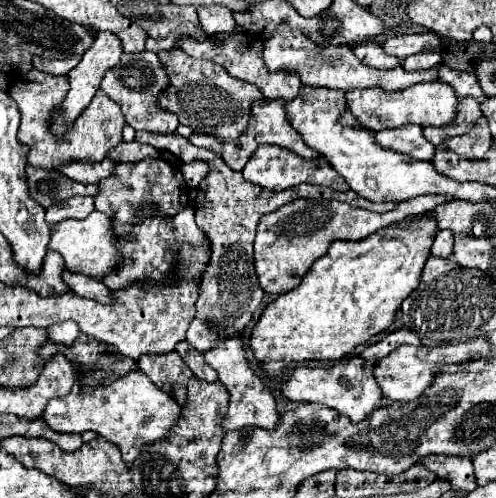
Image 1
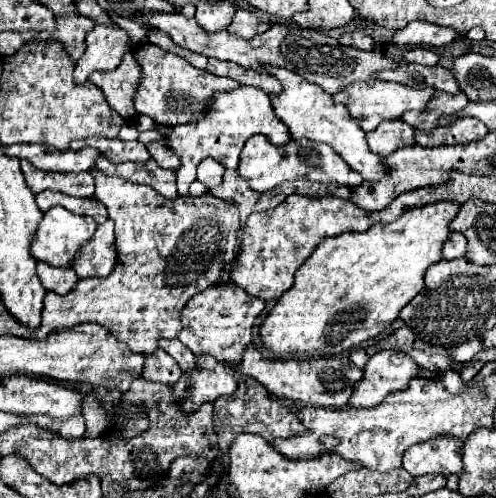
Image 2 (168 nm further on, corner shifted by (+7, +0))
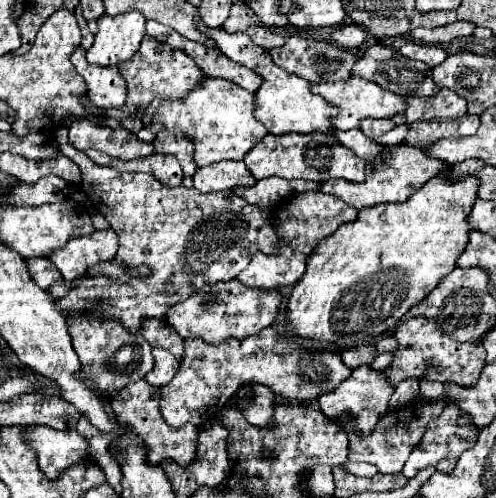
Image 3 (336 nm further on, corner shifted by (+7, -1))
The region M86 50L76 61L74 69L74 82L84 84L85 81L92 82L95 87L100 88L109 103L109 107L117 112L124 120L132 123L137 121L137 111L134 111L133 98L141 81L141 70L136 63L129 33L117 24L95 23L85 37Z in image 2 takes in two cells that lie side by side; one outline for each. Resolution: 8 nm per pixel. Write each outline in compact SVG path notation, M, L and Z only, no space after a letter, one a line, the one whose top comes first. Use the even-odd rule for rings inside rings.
M95 23L85 37L86 50L76 61L74 82L84 84L93 71L119 67L125 54L132 51L129 33L117 24Z
M132 51L125 54L119 67L111 71L93 71L89 82L100 88L109 103L109 107L124 120L132 123L137 121L137 111L134 111L133 98L141 81L141 70L136 63Z

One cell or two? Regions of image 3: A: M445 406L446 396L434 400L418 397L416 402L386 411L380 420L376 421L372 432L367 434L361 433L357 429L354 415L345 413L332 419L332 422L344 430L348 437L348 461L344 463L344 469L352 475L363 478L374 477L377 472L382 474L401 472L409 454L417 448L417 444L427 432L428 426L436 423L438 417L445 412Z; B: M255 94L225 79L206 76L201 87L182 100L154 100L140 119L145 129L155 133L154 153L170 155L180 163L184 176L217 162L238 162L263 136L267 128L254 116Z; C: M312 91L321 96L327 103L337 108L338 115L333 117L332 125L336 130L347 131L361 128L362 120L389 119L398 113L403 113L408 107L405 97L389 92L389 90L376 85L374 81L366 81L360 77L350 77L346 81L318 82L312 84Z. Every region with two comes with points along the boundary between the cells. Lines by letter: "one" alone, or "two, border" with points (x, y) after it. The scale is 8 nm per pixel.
A: two, border (348, 460), (366, 461), (372, 464), (378, 471)
B: two, border (156, 135), (161, 130), (181, 133), (193, 147), (192, 158), (197, 168)
C: one

